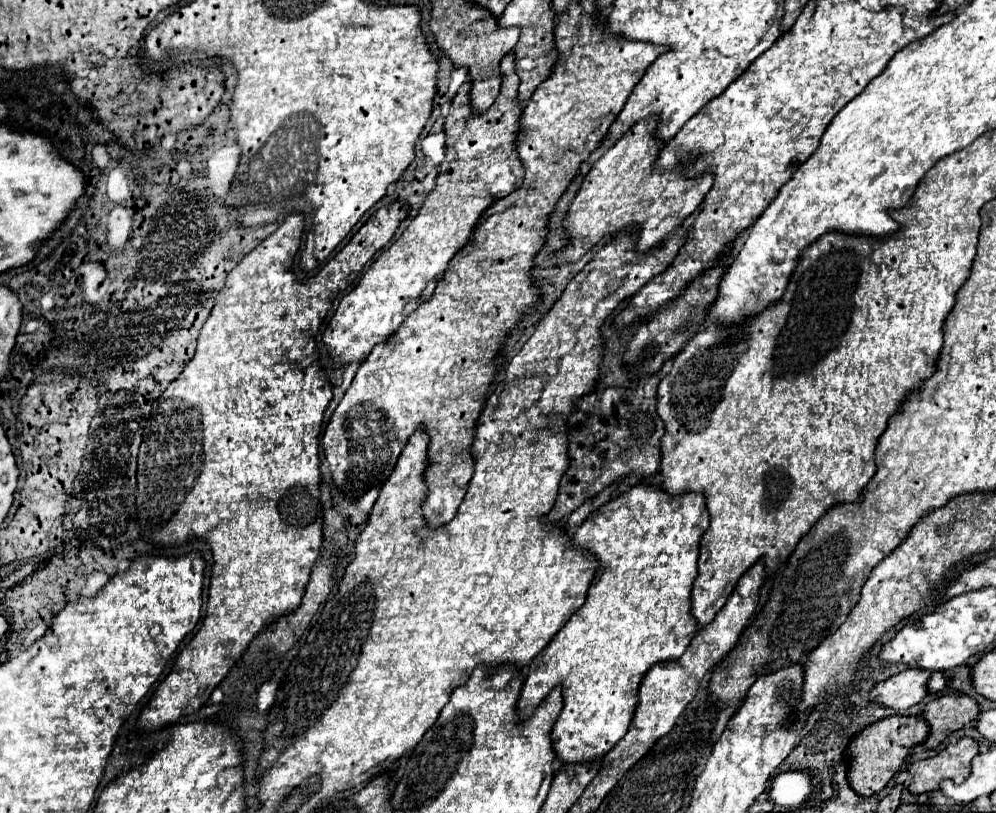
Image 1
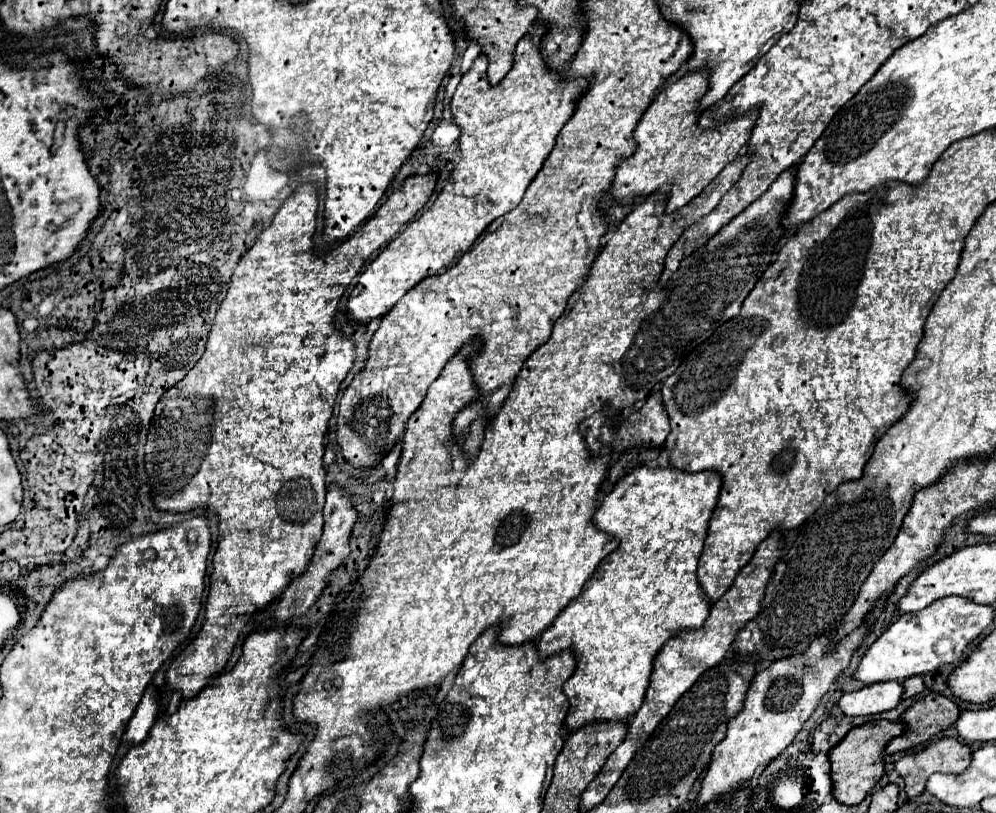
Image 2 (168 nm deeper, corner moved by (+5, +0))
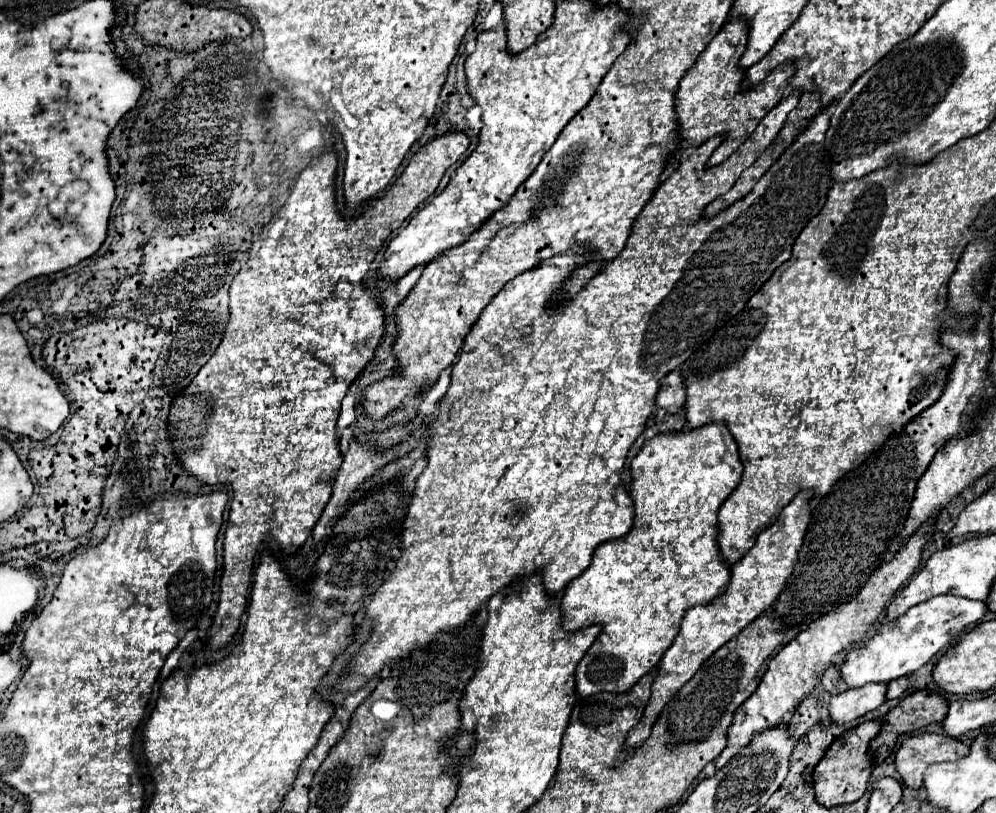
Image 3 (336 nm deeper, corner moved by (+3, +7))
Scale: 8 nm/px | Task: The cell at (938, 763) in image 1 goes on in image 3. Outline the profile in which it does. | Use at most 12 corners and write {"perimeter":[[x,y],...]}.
{"perimeter":[[907,737],[895,759],[905,787],[919,789],[931,763],[967,757],[959,739]]}

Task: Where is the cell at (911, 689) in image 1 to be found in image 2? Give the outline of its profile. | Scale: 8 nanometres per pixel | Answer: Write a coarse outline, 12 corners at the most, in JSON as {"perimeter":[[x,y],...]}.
{"perimeter":[[899,682],[841,696],[845,716],[875,716],[901,702]]}

